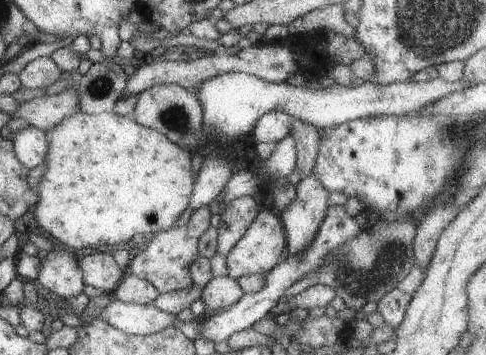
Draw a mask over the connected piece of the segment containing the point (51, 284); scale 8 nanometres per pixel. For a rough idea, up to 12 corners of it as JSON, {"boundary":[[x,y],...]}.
{"boundary":[[43,252],[36,280],[68,300],[84,287],[74,253]]}

